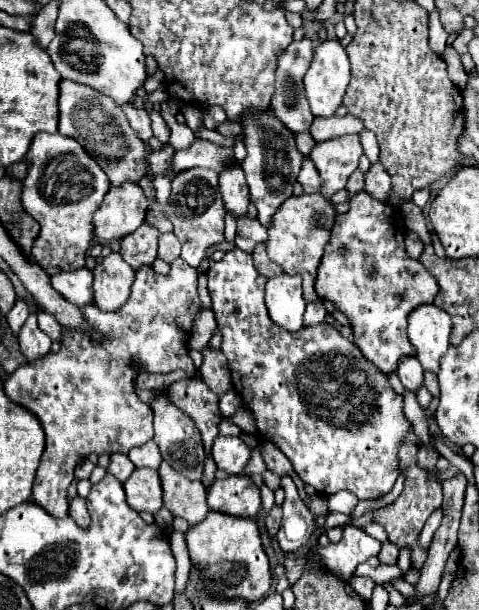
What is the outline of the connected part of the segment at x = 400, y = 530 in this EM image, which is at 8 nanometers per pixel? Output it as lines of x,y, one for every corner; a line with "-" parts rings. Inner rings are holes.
410,432
404,440
402,440
402,446
398,448
398,466
400,466
400,474
404,474
404,490
402,494
388,506
384,508
378,508
372,512
372,520
376,524
382,524
386,534
388,534
388,540
392,544
396,544
398,548
408,548
410,550
410,560
412,560
412,568
414,570
420,570
424,560
426,560
426,554
428,550
422,548
418,544
418,536
422,532
422,526
426,522
426,518
442,506
442,484
438,482
436,476
430,474
430,470
426,468
420,468
418,466
418,458
416,458
416,452
418,452
420,444
418,444
418,438
414,436
414,432

